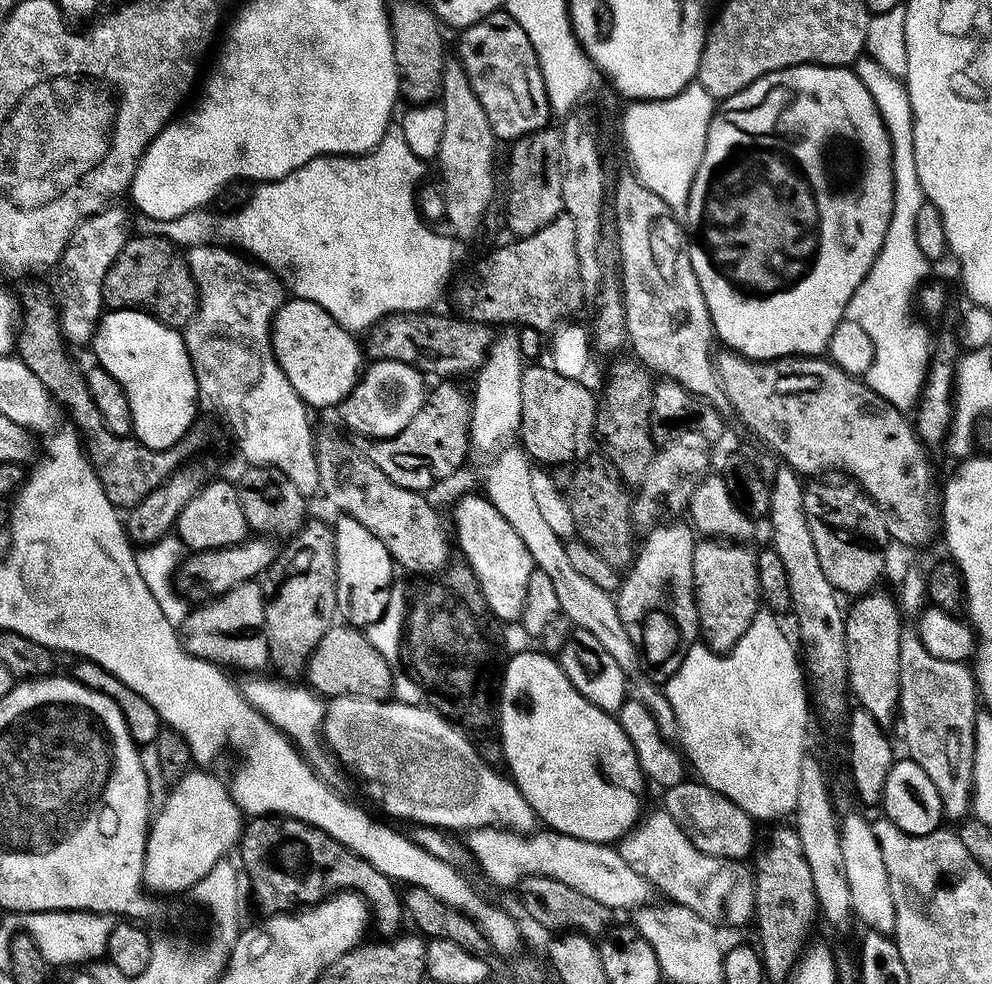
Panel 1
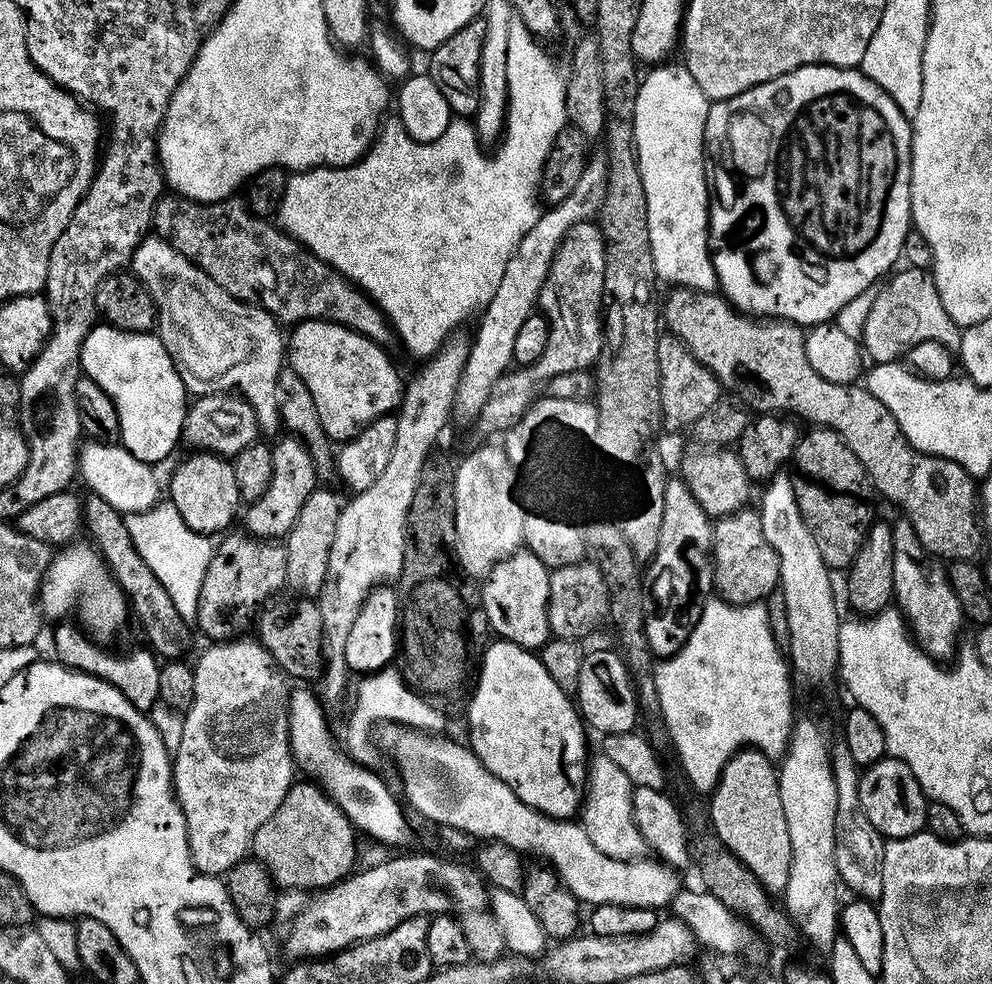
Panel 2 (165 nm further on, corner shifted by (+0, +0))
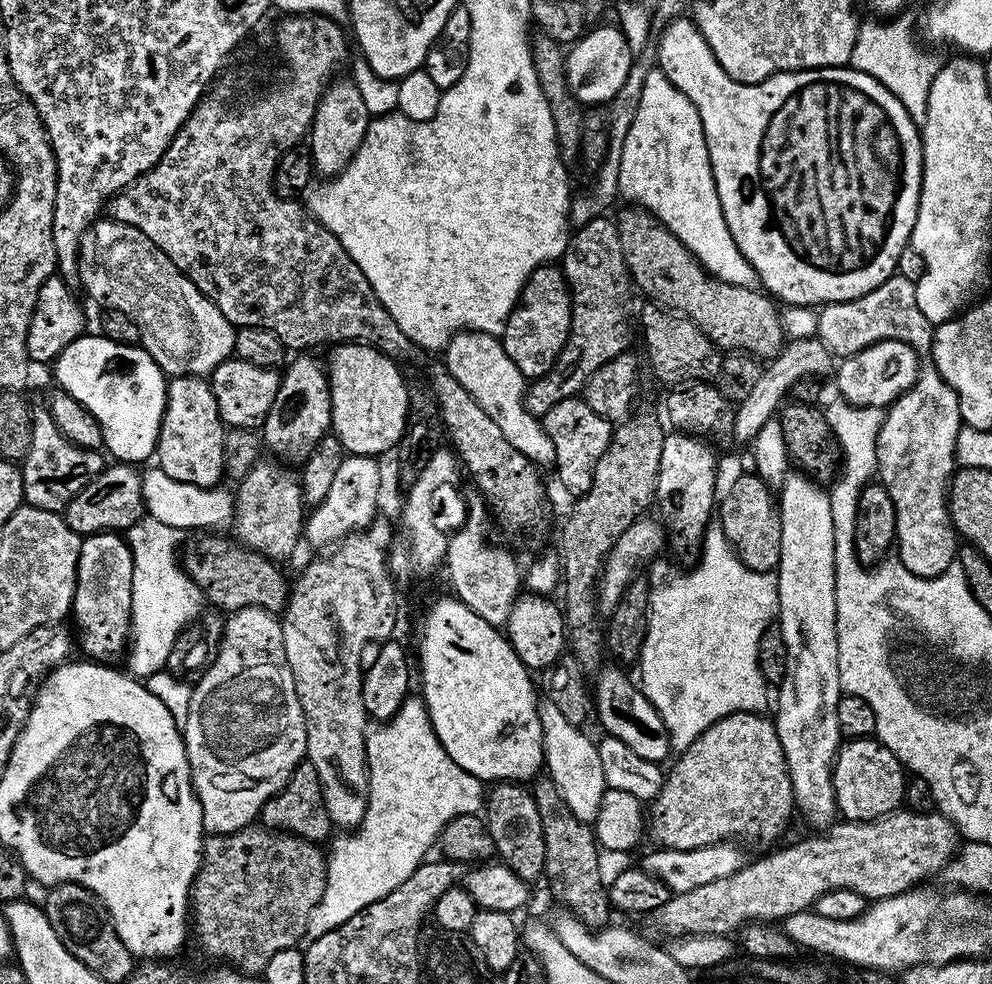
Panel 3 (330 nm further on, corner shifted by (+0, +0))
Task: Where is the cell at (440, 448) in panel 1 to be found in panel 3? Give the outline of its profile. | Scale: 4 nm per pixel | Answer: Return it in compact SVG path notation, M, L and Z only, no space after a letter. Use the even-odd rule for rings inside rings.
M607 215L595 216L589 224L581 224L571 233L568 248L562 257L564 278L568 281L568 289L572 291L572 325L566 346L562 354L558 354L556 365L545 376L531 381L526 388L526 399L530 414L542 418L551 408L558 406L571 396L580 396L584 391L590 374L598 370L598 366L606 366L618 354L629 351L628 344L628 288L630 277L626 258L622 250L620 236L616 233L616 221Z

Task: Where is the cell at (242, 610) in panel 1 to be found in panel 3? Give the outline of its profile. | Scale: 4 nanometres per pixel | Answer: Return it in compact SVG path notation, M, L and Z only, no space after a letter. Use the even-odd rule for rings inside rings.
M261 458L254 470L239 481L237 488L240 489L234 492L234 515L230 521L235 543L273 562L294 555L296 547L302 544L306 519L306 505L297 473L275 459Z

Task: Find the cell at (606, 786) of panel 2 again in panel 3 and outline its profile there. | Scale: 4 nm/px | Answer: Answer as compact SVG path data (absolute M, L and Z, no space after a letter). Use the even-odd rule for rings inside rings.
M545 699L539 705L539 710L547 775L558 788L574 816L589 824L593 823L599 812L601 798L607 790L597 743L591 741L581 727L568 722L558 711L558 706L554 706L554 702Z

